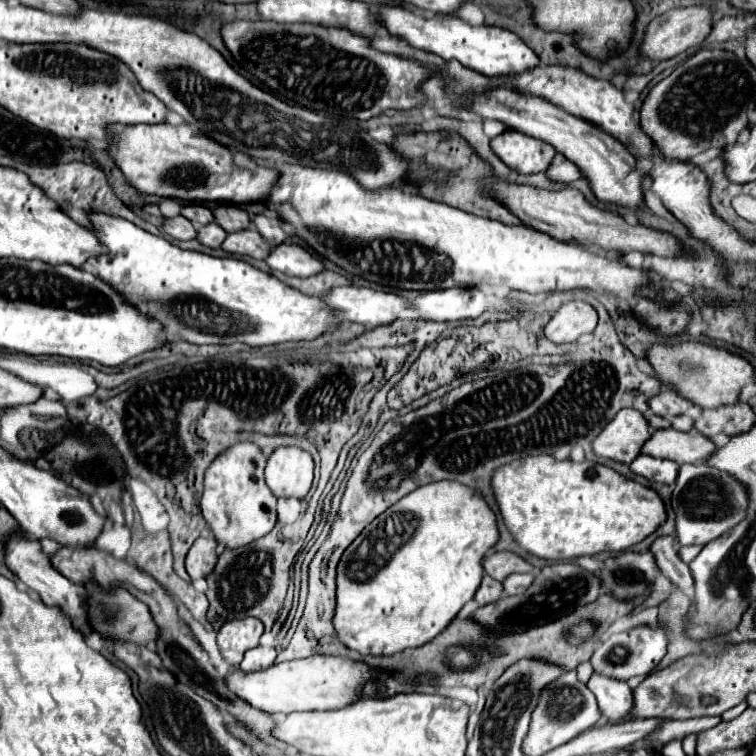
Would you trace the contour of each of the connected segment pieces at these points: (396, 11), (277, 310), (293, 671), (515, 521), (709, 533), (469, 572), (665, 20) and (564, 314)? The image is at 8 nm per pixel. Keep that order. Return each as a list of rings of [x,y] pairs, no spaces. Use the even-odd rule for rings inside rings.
[[[380,5],[378,13],[380,13],[382,25],[392,35],[406,39],[412,47],[432,51],[432,53],[440,55],[444,61],[456,59],[464,67],[474,69],[486,77],[520,73],[520,71],[536,67],[540,63],[538,57],[534,55],[534,51],[530,47],[526,47],[518,35],[514,35],[512,31],[500,29],[500,27],[488,27],[488,25],[474,27],[458,17],[448,17],[444,21],[436,21],[436,19],[428,19],[412,9],[400,7],[400,5]]]
[[[92,215],[92,229],[100,243],[104,243],[110,253],[102,257],[92,257],[88,263],[96,269],[96,275],[106,283],[112,283],[120,295],[132,303],[140,313],[156,319],[164,325],[166,337],[172,341],[188,343],[246,343],[252,347],[276,345],[286,341],[312,341],[324,333],[338,327],[338,317],[322,309],[318,297],[310,297],[278,281],[276,277],[252,267],[246,261],[232,257],[210,257],[196,251],[184,251],[170,241],[146,233],[126,219],[116,219],[110,215]]]
[[[312,655],[298,661],[274,663],[264,671],[256,673],[242,673],[234,671],[226,685],[232,693],[240,695],[240,699],[248,701],[252,707],[268,711],[268,713],[282,713],[290,715],[296,711],[326,711],[326,709],[340,709],[348,703],[356,703],[356,687],[364,683],[364,679],[376,679],[380,669],[370,667],[362,661],[352,661],[334,655]]]
[[[550,455],[526,457],[502,465],[492,477],[492,487],[496,493],[502,519],[510,529],[512,537],[532,555],[552,561],[570,561],[576,557],[596,555],[602,551],[612,551],[612,553],[626,551],[632,545],[644,541],[666,521],[664,503],[654,489],[636,483],[632,479],[626,479],[618,471],[594,461],[582,461],[582,463],[568,459],[556,461]]]
[[[688,463],[680,467],[672,495],[672,509],[676,513],[676,533],[680,545],[704,547],[744,519],[748,509],[748,491],[726,471],[716,471],[716,467],[708,467],[706,463]]]
[[[436,481],[436,483],[430,483],[430,485],[422,485],[420,489],[408,493],[398,503],[388,507],[382,515],[378,515],[360,533],[360,537],[346,549],[346,553],[340,559],[338,579],[336,579],[338,581],[338,591],[336,591],[338,593],[338,605],[336,605],[336,615],[334,615],[334,627],[336,627],[338,639],[344,645],[348,645],[350,649],[360,651],[362,655],[370,655],[370,653],[372,655],[392,655],[396,651],[402,651],[402,649],[408,649],[408,647],[418,647],[418,645],[424,645],[424,643],[432,641],[458,615],[462,605],[468,603],[474,597],[476,589],[480,587],[482,575],[484,575],[482,559],[498,543],[498,539],[500,539],[500,531],[498,531],[498,525],[496,525],[496,515],[488,507],[488,503],[484,501],[480,491],[476,491],[468,485],[462,485],[458,481]]]
[[[690,5],[690,7],[678,7],[678,9],[670,9],[662,15],[658,15],[646,29],[644,41],[642,41],[642,53],[650,59],[670,59],[694,45],[700,45],[712,29],[714,23],[714,9],[708,5]]]
[[[574,301],[574,303],[566,303],[554,315],[554,319],[546,325],[544,333],[556,345],[574,343],[582,335],[592,333],[596,329],[596,323],[598,323],[598,315],[592,309],[592,305]]]

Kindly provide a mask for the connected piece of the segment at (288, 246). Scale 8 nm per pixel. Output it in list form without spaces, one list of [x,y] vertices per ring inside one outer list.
[[[282,243],[274,247],[272,253],[266,257],[266,263],[270,269],[294,277],[312,277],[324,271],[324,263],[320,259],[294,243]]]

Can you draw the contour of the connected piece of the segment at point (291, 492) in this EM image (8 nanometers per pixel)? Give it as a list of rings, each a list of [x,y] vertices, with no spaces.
[[[278,447],[266,463],[266,483],[280,497],[304,499],[312,487],[314,461],[298,447]]]

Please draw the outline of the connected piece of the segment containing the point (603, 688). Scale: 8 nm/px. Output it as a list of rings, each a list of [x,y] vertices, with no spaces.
[[[594,673],[588,681],[588,689],[596,695],[602,715],[612,721],[630,721],[632,719],[632,689],[626,681],[616,681]]]

